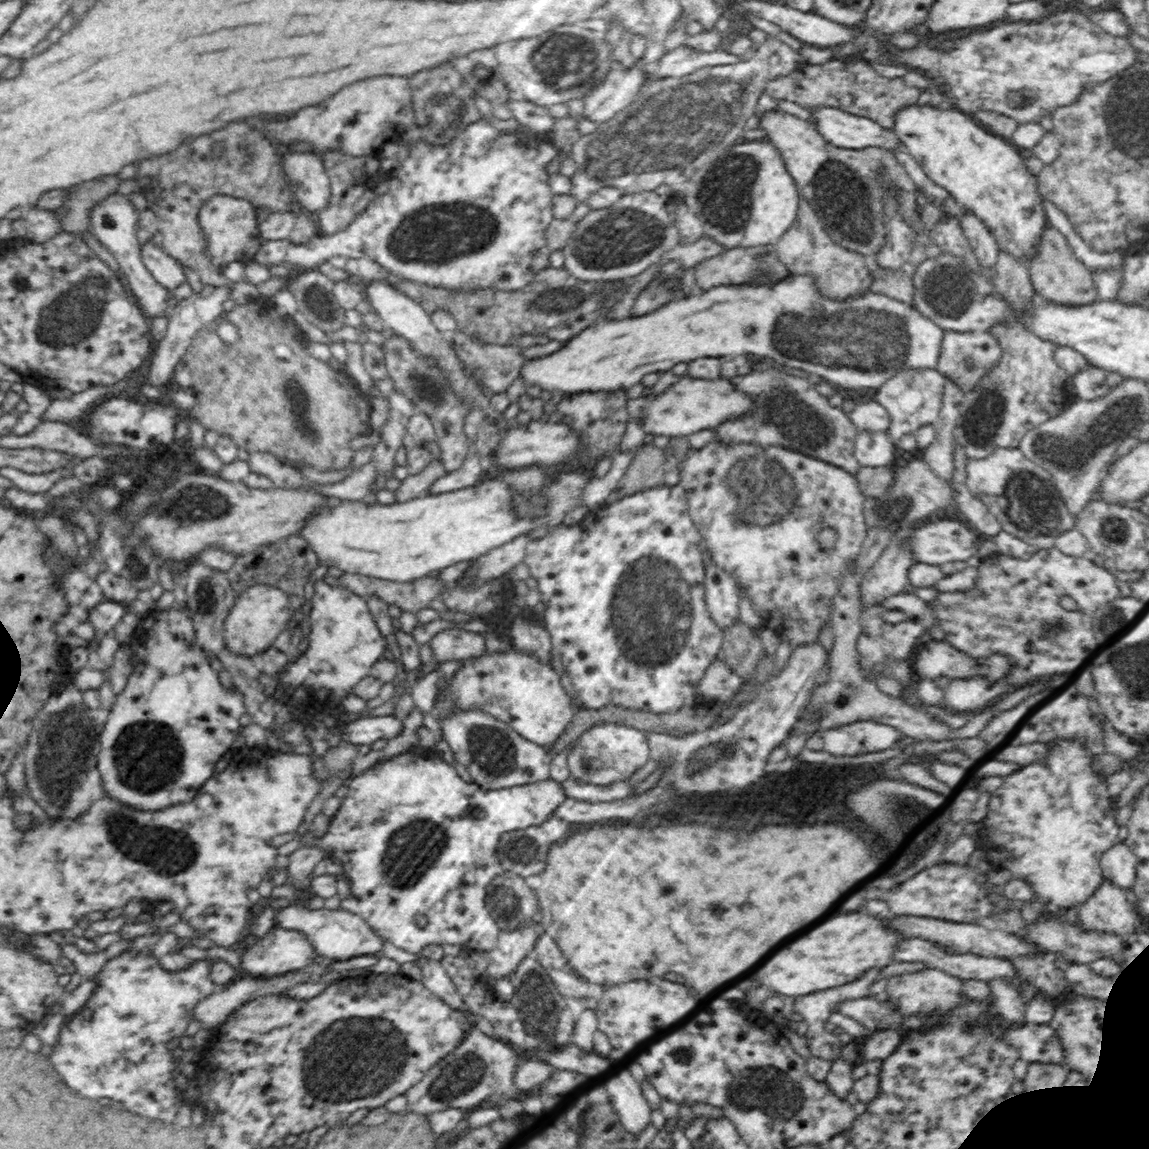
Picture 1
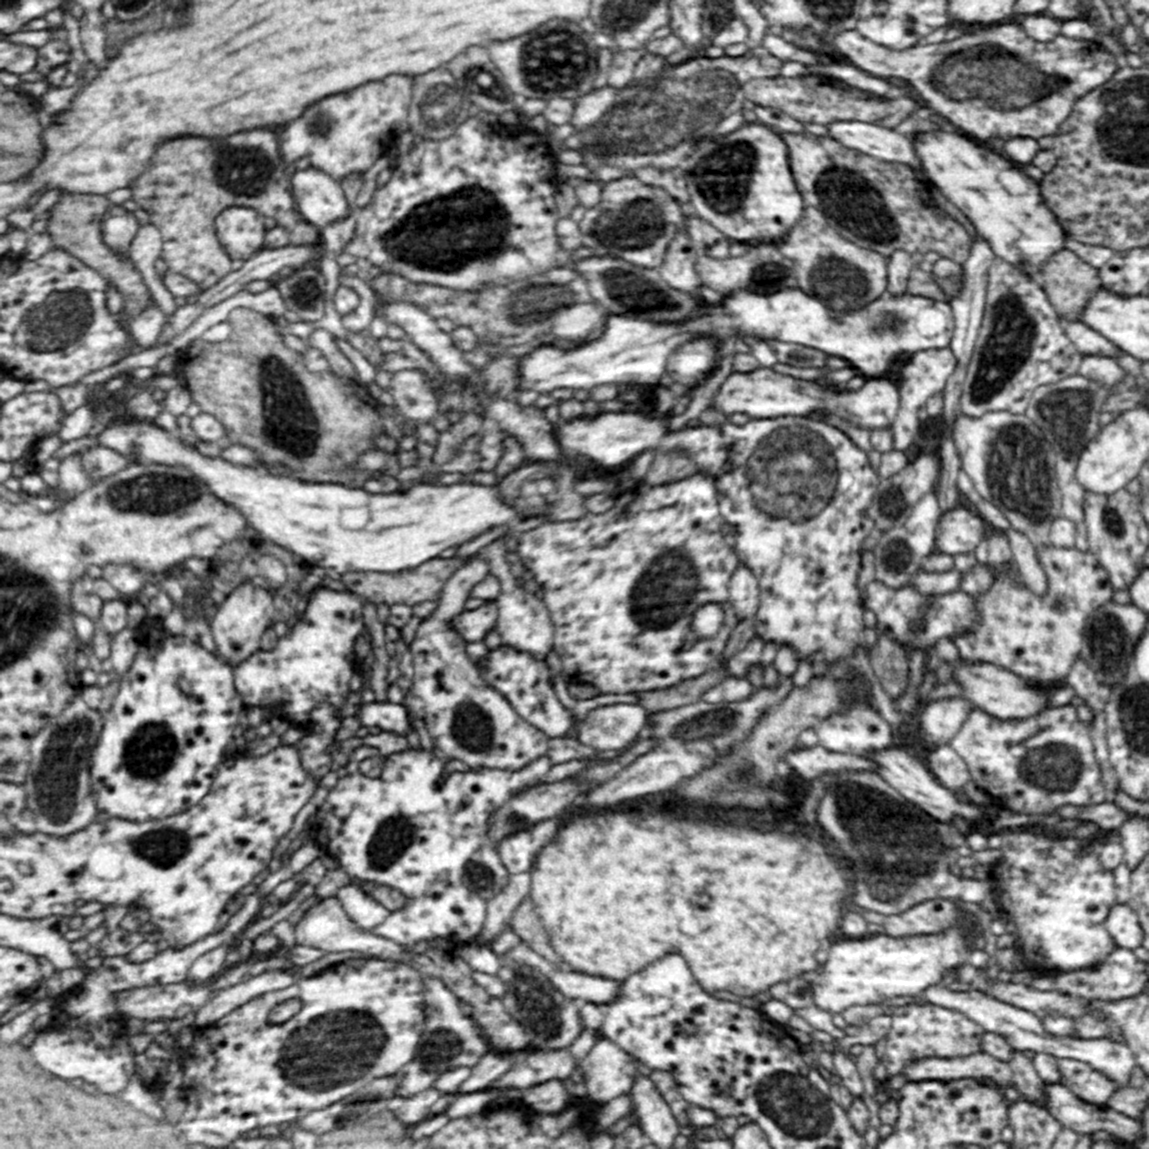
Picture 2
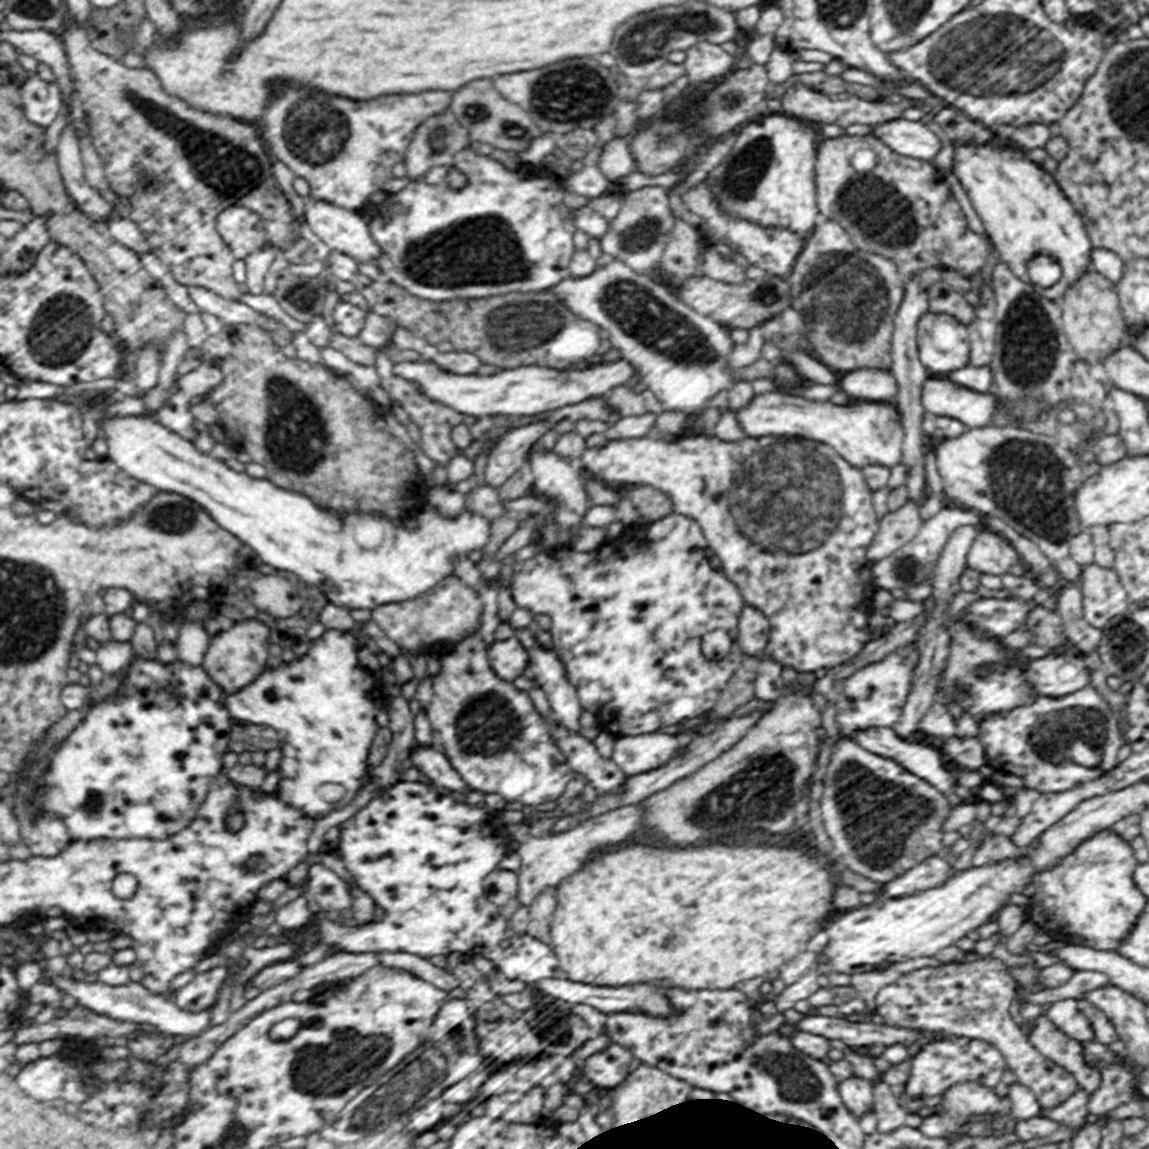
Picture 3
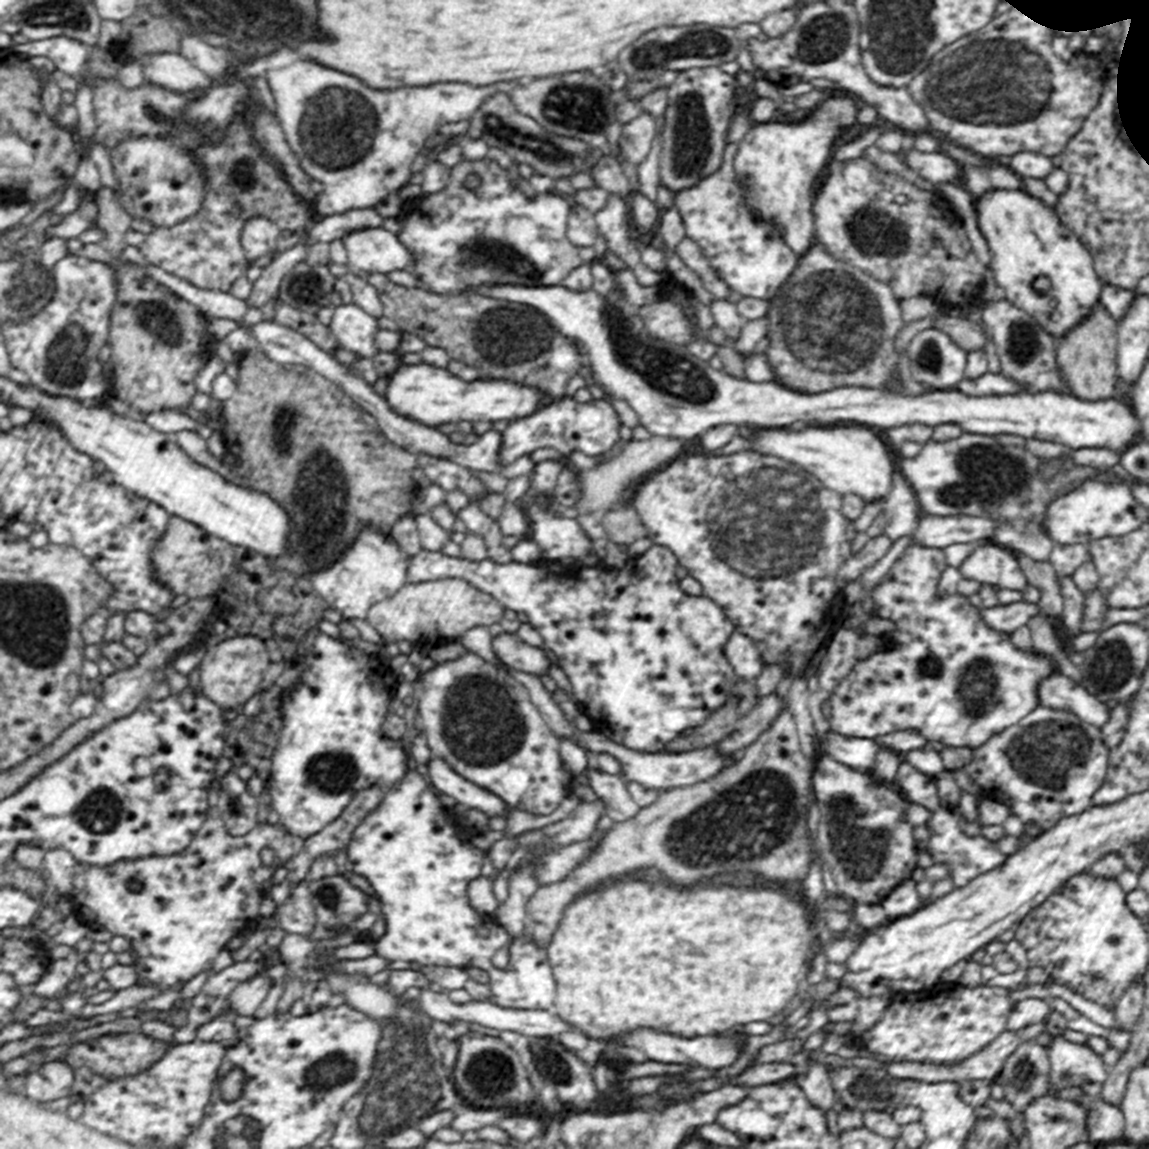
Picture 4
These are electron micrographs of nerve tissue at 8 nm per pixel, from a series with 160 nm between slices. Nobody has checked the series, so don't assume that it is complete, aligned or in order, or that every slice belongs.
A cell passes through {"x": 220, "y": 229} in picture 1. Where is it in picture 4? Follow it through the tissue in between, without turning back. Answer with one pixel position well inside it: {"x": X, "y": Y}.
{"x": 259, "y": 237}

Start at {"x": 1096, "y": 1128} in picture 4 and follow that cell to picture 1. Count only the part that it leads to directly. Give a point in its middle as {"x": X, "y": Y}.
{"x": 1005, "y": 999}

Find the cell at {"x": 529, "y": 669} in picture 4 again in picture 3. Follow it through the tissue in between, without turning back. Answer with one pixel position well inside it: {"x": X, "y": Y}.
{"x": 509, "y": 660}

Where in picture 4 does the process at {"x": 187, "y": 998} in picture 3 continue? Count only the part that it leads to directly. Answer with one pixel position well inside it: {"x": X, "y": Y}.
{"x": 214, "y": 999}

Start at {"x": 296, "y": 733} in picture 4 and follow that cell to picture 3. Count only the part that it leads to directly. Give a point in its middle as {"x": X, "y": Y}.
{"x": 320, "y": 707}

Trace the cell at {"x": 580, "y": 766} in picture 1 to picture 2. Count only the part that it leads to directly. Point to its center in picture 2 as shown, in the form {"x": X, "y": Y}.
{"x": 614, "y": 727}

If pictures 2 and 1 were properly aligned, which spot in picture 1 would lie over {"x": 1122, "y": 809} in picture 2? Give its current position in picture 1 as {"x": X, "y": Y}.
{"x": 1121, "y": 759}

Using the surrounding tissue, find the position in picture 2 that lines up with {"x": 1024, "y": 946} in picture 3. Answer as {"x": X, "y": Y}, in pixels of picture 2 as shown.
{"x": 1010, "y": 999}

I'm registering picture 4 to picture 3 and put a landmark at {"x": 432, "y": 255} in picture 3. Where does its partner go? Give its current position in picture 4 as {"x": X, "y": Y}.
{"x": 438, "y": 250}

